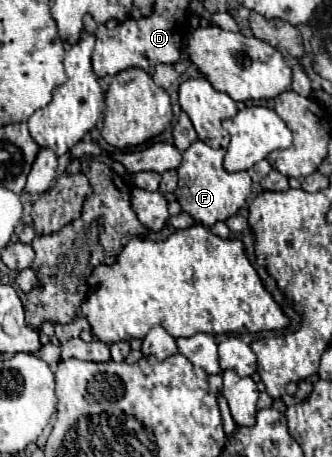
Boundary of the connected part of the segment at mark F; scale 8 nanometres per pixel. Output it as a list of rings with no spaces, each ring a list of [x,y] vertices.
[[[196,140],[182,158],[178,168],[178,188],[176,200],[182,206],[182,212],[190,214],[196,222],[212,228],[220,220],[228,220],[234,216],[246,202],[252,192],[252,180],[248,172],[226,172],[222,166],[226,150],[224,148],[210,148],[204,142]]]

